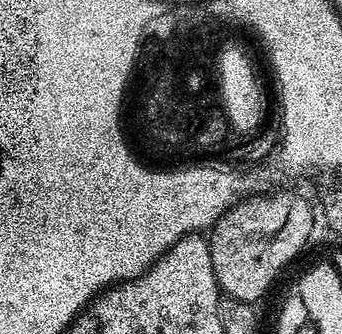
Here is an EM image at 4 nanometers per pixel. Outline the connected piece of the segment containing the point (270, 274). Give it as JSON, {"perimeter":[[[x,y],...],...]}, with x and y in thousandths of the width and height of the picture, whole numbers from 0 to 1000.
{"perimeter":[[[754,581],[740,587],[711,590],[705,599],[684,608],[664,629],[658,647],[637,662],[632,674],[611,692],[608,722],[614,751],[620,754],[620,814],[632,814],[632,838],[637,841],[640,871],[664,892],[687,892],[693,904],[716,904],[722,910],[754,910],[754,901],[778,880],[778,865],[810,838],[825,820],[825,805],[880,754],[895,737],[895,722],[906,713],[906,698],[918,689],[918,629],[880,593],[871,581]]]}

